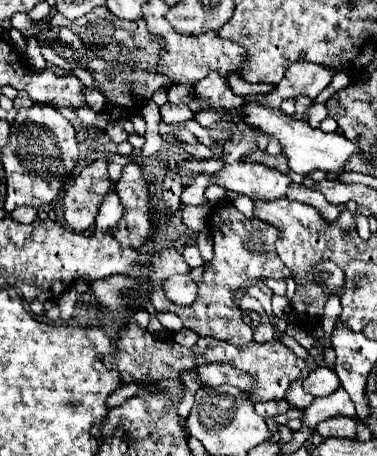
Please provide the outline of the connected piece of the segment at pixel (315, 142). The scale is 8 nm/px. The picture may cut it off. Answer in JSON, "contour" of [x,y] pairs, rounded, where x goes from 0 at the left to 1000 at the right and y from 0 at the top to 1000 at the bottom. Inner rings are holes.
{"contour":[[[650,224],[639,232],[639,246],[645,246],[645,263],[655,272],[666,272],[666,276],[676,276],[676,281],[698,285],[703,294],[740,307],[740,316],[751,320],[751,338],[767,346],[767,368],[788,382],[814,386],[836,373],[899,382],[899,377],[915,373],[915,360],[926,355],[926,346],[936,338],[952,338],[947,316],[920,307],[910,294],[894,294],[894,289],[867,294],[851,281],[825,281],[814,268],[798,268],[782,254],[761,254],[740,237],[724,241],[724,237],[671,228],[671,224]]]}

